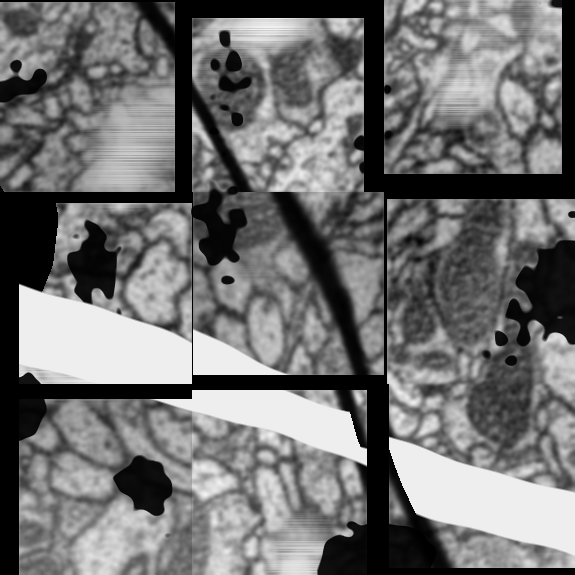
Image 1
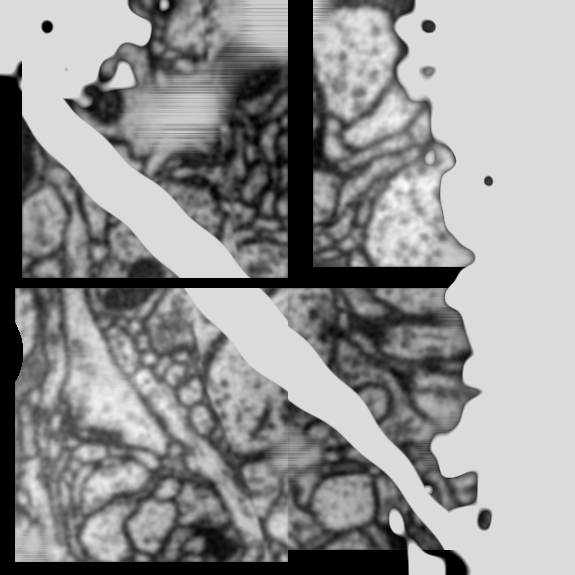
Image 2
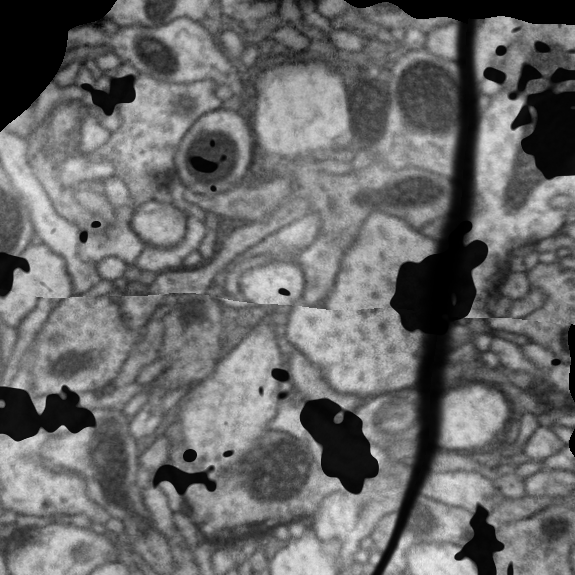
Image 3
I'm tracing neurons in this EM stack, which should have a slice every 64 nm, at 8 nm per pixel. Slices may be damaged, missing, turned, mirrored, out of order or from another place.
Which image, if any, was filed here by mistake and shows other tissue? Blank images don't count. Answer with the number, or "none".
1

